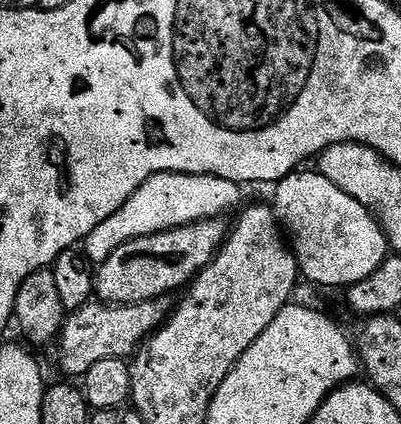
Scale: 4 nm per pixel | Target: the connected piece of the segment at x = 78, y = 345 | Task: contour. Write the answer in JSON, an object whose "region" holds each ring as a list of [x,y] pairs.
{"region":[[[168,297],[152,298],[146,302],[117,306],[93,300],[88,306],[72,311],[66,317],[59,341],[56,343],[57,358],[61,361],[62,368],[69,374],[84,376],[91,368],[91,364],[99,364],[99,360],[132,359],[145,339],[154,334],[160,326],[164,326],[166,318],[171,313],[169,301]]]}

